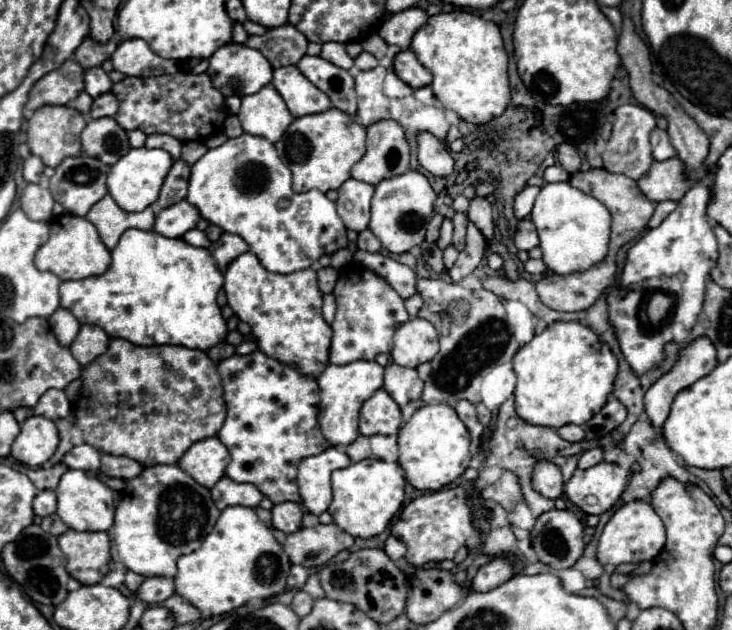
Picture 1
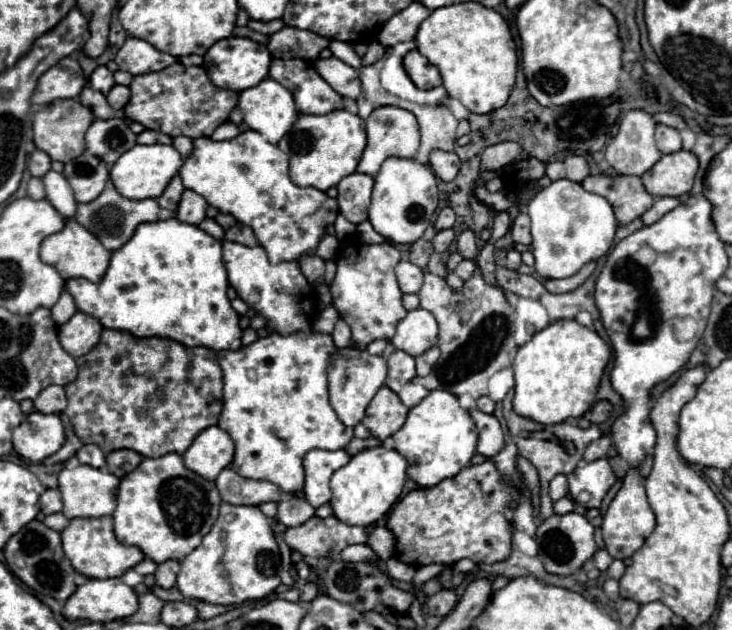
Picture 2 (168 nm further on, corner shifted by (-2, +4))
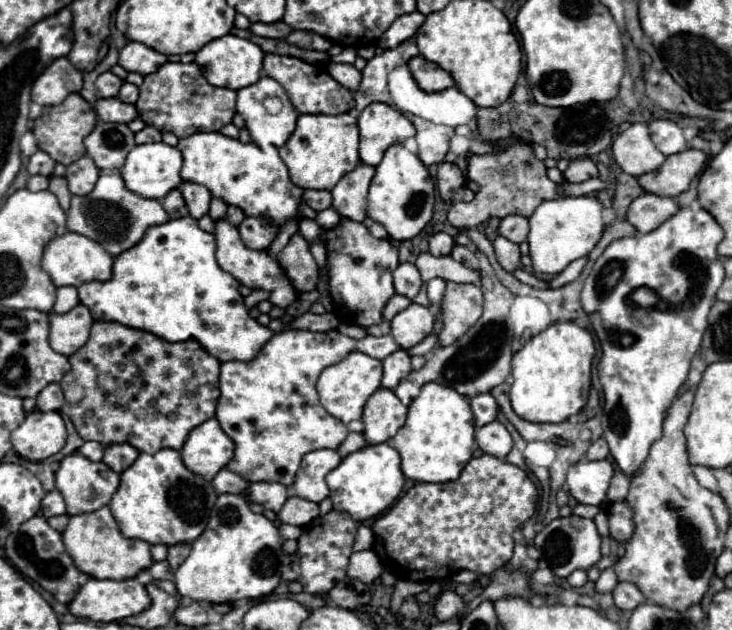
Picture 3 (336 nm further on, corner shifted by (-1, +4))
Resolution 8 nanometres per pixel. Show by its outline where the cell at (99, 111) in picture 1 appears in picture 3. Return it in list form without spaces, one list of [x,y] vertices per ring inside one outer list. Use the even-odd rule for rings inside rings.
[[[125,82],[123,86],[121,86],[121,92],[119,92],[119,96],[117,96],[121,102],[127,102],[127,104],[135,104],[137,102],[137,98],[139,98],[139,88],[135,86],[135,84],[129,84],[129,82]]]

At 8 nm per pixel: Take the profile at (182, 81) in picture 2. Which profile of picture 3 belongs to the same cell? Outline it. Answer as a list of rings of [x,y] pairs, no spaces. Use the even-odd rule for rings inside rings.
[[[167,62],[157,72],[147,74],[141,84],[141,94],[137,100],[137,110],[145,124],[155,126],[157,130],[173,132],[179,138],[191,136],[195,132],[219,132],[235,116],[237,92],[229,88],[211,86],[199,72],[195,62]]]

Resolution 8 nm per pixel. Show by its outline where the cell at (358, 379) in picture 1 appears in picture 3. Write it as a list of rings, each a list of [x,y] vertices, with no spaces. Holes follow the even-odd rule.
[[[351,352],[339,364],[327,366],[317,380],[317,392],[321,398],[321,406],[331,416],[335,416],[337,420],[341,420],[345,424],[361,418],[367,398],[375,390],[379,390],[379,386],[381,386],[381,360],[375,360],[363,352]]]

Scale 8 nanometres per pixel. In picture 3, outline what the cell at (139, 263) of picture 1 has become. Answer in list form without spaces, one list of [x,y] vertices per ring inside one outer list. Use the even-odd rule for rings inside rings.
[[[191,216],[169,220],[161,226],[149,228],[145,238],[137,246],[115,256],[111,280],[87,282],[77,290],[81,304],[85,304],[91,310],[95,320],[111,320],[131,328],[139,328],[167,342],[197,340],[219,362],[249,362],[273,336],[269,328],[261,326],[255,318],[249,316],[245,300],[239,294],[239,282],[229,272],[221,270],[215,260],[215,236],[201,230],[197,226],[197,220]]]

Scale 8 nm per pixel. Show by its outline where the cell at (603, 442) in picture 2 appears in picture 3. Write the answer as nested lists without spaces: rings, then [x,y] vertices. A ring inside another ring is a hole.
[[[599,438],[591,444],[591,448],[587,450],[587,458],[589,460],[603,460],[609,456],[609,446],[605,442],[605,438]]]

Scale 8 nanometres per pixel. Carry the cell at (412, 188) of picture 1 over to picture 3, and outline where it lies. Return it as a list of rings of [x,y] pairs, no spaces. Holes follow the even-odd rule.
[[[403,144],[389,146],[369,186],[367,216],[371,216],[375,222],[381,222],[387,228],[389,238],[401,242],[417,236],[427,226],[433,214],[433,200],[435,184],[429,176],[427,166]]]

